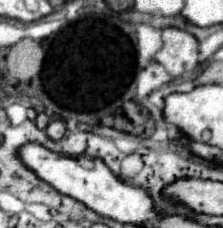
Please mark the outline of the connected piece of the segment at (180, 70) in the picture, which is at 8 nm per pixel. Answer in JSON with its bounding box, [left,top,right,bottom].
[157,28,199,78]

